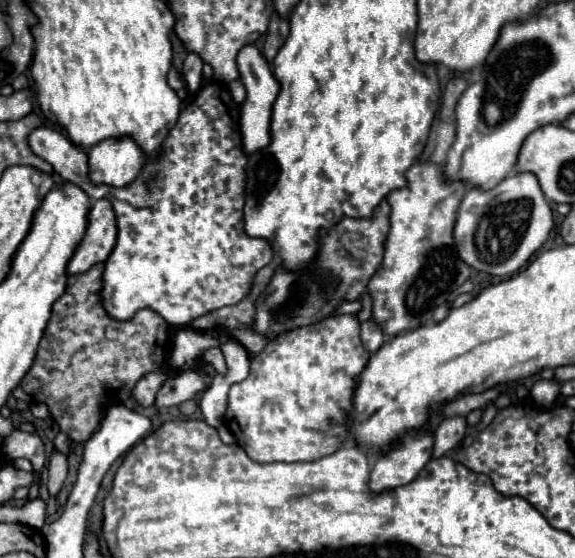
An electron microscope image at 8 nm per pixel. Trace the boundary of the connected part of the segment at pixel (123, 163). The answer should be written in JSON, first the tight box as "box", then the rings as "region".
{"box":[88,137,146,187],"region":[[[132,137],[104,139],[88,149],[92,183],[106,183],[112,187],[130,185],[146,163],[146,153]]]}

